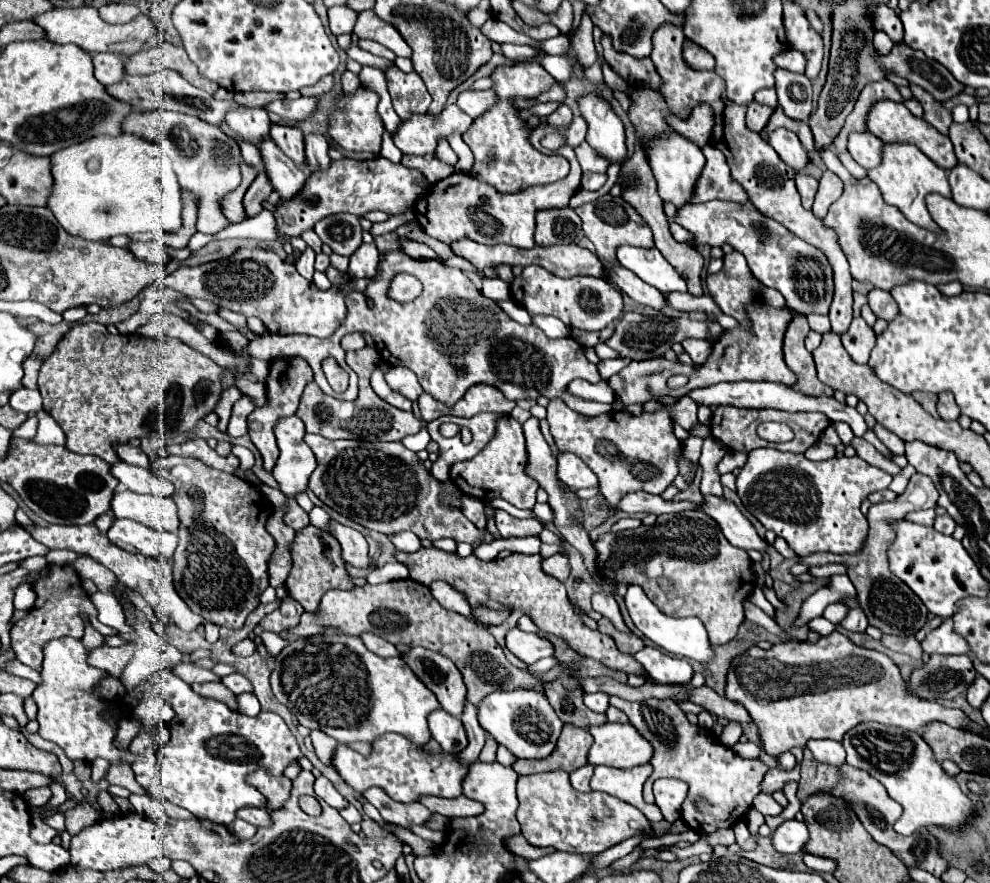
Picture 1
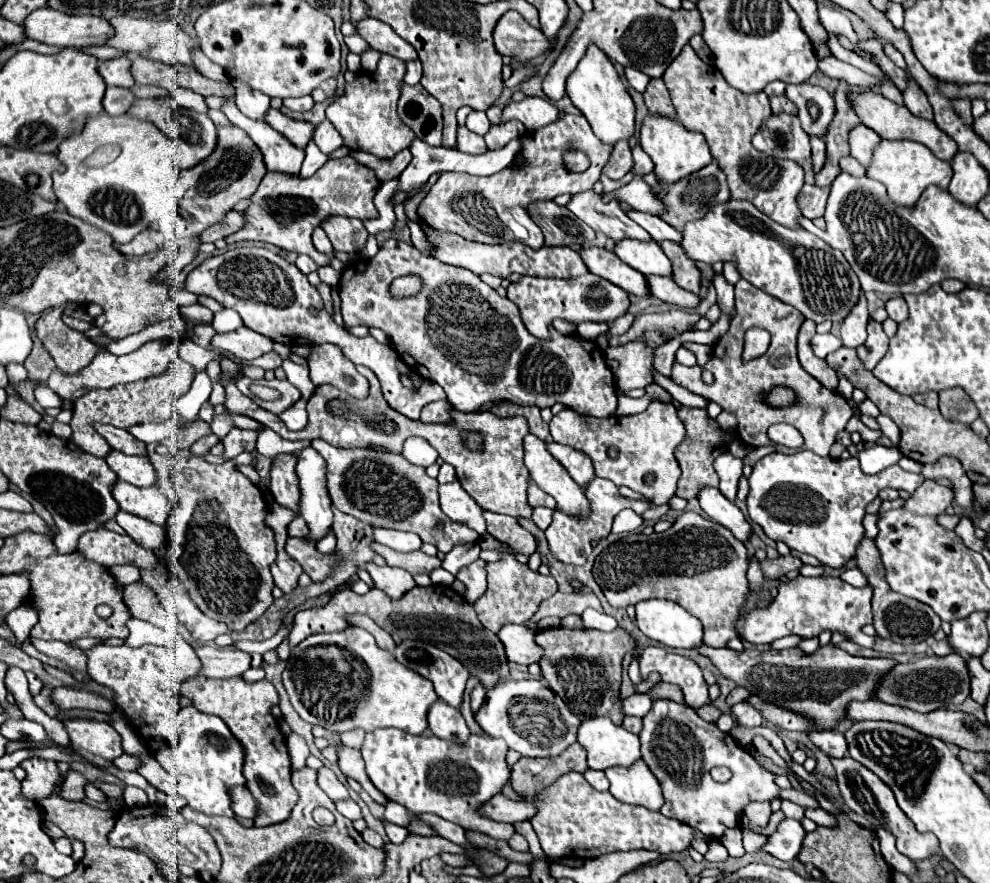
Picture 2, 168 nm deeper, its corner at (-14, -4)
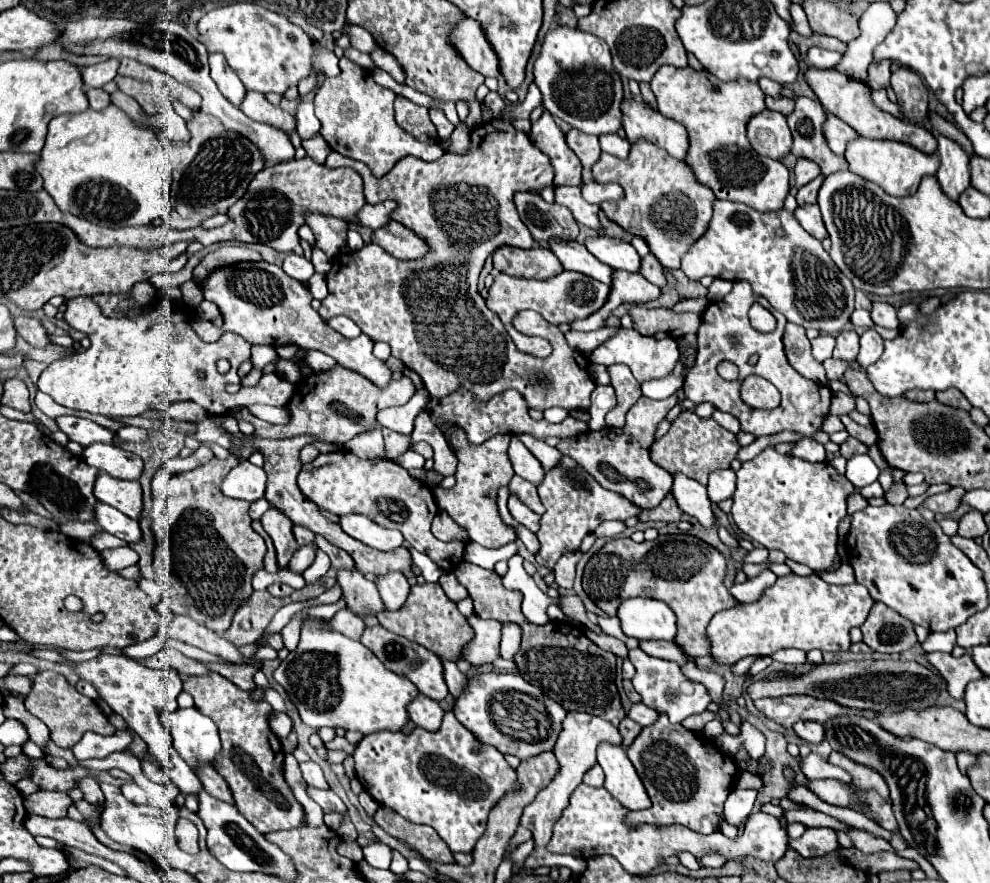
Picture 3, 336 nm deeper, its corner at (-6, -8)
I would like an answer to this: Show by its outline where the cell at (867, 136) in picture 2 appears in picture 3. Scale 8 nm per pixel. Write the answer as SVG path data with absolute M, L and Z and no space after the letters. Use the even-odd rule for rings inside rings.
M828 113L826 125L824 125L824 135L826 135L826 141L828 141L830 149L840 157L844 157L846 145L858 137L858 133L850 125L846 125L842 119L838 119L830 113Z

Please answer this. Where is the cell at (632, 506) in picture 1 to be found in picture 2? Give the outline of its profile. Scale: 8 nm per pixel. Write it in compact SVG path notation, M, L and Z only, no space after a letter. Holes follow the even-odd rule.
M594 477L588 485L584 485L584 495L588 497L588 503L590 503L590 513L588 517L572 517L568 513L560 513L560 509L554 509L554 515L552 515L552 523L550 527L546 529L546 541L548 541L548 547L550 547L550 555L556 559L556 561L562 561L562 563L572 563L572 565L584 565L586 563L586 557L590 555L592 551L592 545L590 541L592 539L600 539L600 537L606 537L612 529L612 521L614 517L622 511L622 509L632 509L636 511L638 515L642 515L646 509L648 509L648 503L646 501L632 501L624 495L620 495L618 487L608 481L608 479L598 479Z

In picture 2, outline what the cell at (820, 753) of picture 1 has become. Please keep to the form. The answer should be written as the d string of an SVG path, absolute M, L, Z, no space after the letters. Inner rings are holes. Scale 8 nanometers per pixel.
M812 733L808 737L816 747L820 747L828 757L844 757L848 753L848 745L842 733Z

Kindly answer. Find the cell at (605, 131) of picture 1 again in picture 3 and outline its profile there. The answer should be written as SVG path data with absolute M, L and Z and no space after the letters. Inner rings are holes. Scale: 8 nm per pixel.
M564 25L550 29L534 65L534 81L542 91L542 105L578 131L604 135L618 133L622 127L622 83L612 67L608 45L596 35Z

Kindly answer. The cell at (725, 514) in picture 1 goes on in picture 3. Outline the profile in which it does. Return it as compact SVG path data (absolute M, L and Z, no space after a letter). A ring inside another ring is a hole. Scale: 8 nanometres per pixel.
M678 473L674 477L672 493L674 493L676 503L680 505L680 509L684 513L688 513L690 517L696 517L706 529L716 525L716 515L712 511L712 501L708 499L708 491L706 491L704 485L700 485L698 481Z

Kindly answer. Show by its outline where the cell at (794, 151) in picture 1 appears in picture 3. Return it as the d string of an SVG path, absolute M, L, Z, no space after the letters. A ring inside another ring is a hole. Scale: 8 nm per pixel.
M764 109L748 123L748 141L760 155L780 161L792 149L792 133L788 129L786 117Z

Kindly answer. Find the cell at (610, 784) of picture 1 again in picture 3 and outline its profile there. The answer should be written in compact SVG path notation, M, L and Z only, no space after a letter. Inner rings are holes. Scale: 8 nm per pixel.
M602 743L598 749L598 763L606 775L604 789L626 809L640 811L652 805L634 765L626 757L624 747Z

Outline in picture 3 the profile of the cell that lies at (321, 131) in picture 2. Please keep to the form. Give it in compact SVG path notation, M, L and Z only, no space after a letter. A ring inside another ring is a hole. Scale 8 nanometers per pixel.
M300 103L296 111L296 131L302 139L312 139L320 131L320 121L314 115L312 103Z

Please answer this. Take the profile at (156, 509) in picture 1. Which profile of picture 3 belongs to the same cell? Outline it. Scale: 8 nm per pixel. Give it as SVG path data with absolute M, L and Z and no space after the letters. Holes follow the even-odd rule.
M100 473L96 479L96 499L118 509L130 519L140 519L142 515L142 489L138 481L120 481Z

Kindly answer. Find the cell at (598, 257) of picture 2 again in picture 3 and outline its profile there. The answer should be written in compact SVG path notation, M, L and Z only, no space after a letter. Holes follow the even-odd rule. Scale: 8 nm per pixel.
M550 241L550 249L556 253L560 263L566 271L578 271L584 273L596 281L602 281L606 285L612 285L612 273L614 269L596 261L596 257L580 243L576 241Z

